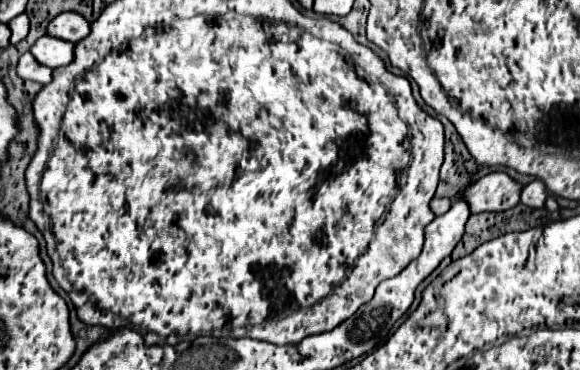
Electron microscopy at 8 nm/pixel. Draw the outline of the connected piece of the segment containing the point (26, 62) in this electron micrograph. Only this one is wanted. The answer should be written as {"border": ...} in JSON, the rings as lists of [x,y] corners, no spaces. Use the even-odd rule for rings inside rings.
{"border":[[[30,52],[20,56],[18,66],[16,66],[16,74],[22,80],[34,80],[34,82],[40,82],[40,84],[48,84],[52,80],[52,70],[46,68],[46,66],[40,66]]]}

